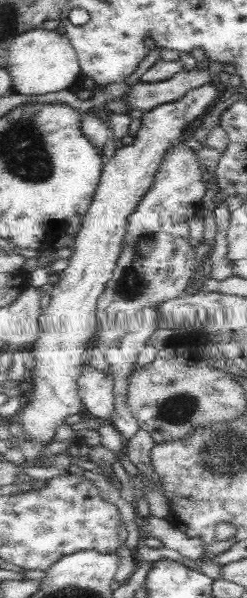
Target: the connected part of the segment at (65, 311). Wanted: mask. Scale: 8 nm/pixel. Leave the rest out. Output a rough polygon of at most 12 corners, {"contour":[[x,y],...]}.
{"contour":[[219,82],[150,109],[82,218],[32,350],[36,444],[80,414],[76,384],[128,220]]}

